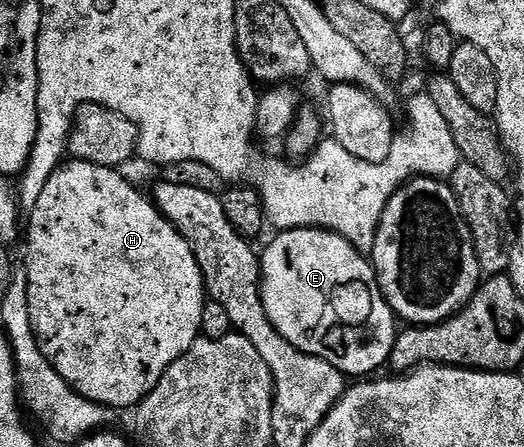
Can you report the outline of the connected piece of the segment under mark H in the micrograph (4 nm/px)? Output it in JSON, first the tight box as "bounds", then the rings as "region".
{"bounds":[22,159,206,410],"region":[[[75,159],[68,163],[57,167],[53,172],[42,194],[38,194],[38,202],[31,205],[32,217],[29,220],[27,217],[26,220],[26,228],[27,224],[29,228],[28,253],[22,260],[22,266],[26,270],[28,283],[30,322],[40,353],[75,392],[82,394],[82,398],[90,398],[90,402],[98,402],[107,408],[132,410],[150,394],[150,390],[154,390],[154,386],[158,386],[162,374],[166,374],[169,366],[182,358],[182,354],[186,354],[186,350],[190,350],[196,340],[201,339],[202,312],[206,303],[204,275],[200,273],[194,250],[186,242],[186,238],[182,238],[179,230],[157,210],[155,203],[145,193],[144,197],[126,177],[119,176],[121,173],[117,169],[103,168]]]}

